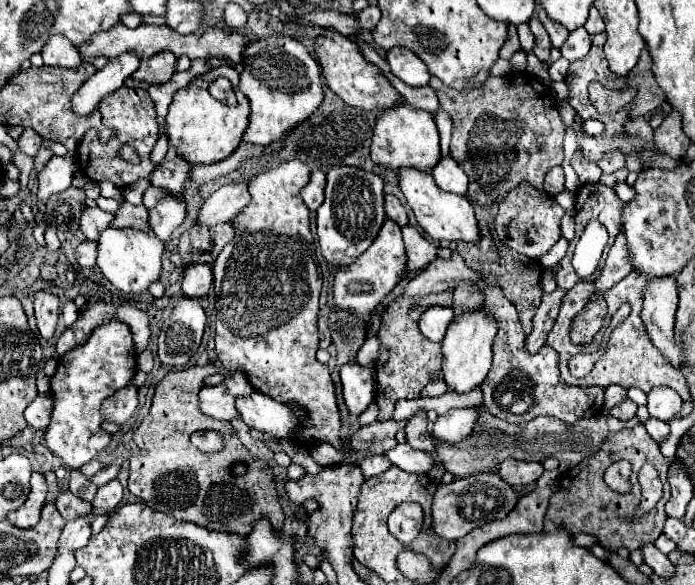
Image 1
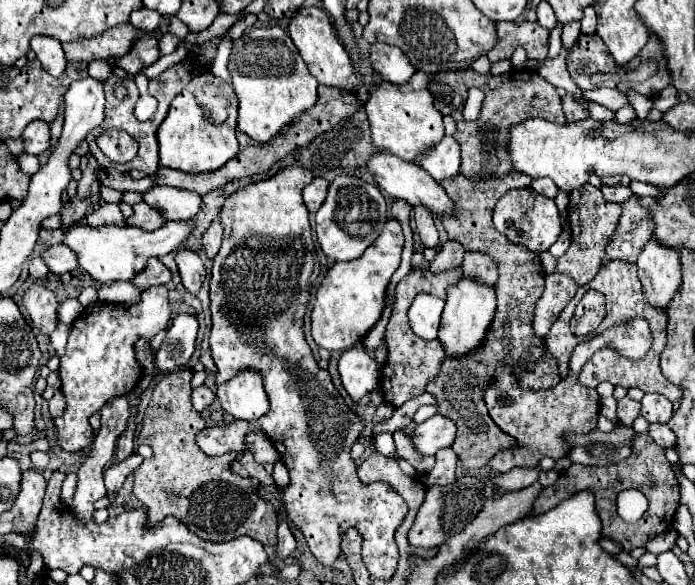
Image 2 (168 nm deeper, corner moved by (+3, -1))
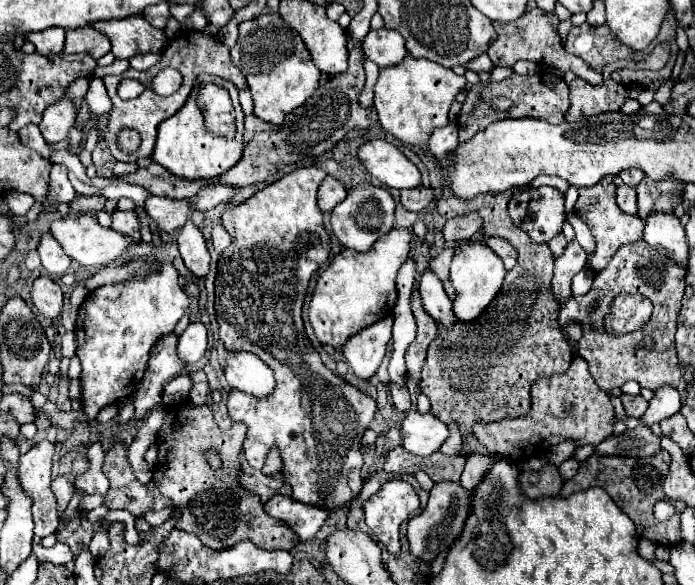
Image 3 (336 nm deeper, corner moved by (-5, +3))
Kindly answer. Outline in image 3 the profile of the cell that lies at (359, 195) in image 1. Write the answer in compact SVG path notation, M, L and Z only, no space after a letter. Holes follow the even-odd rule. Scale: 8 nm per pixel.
M370 182L356 184L352 190L348 190L346 200L332 210L330 226L332 234L338 238L338 242L344 248L366 252L380 236L390 232L390 228L394 226L394 198L386 188L374 186Z

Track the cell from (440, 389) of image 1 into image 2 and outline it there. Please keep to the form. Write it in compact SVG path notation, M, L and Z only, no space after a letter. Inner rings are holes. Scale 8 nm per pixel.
M424 392L424 394L420 394L420 396L412 398L412 400L408 400L408 402L406 402L406 404L402 404L400 408L394 408L394 414L392 414L392 418L388 418L386 422L382 422L382 424L374 426L374 434L402 430L404 426L408 426L408 424L412 422L412 416L414 416L414 412L416 412L420 406L424 406L424 404L436 404L434 396L430 396L428 392Z

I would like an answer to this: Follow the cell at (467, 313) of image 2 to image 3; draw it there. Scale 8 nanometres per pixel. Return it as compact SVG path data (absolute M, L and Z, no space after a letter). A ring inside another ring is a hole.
M470 244L470 246L458 248L458 252L452 260L452 266L450 266L450 280L456 290L456 298L454 298L456 320L458 322L472 322L478 316L482 316L486 312L486 308L490 306L490 302L500 292L504 276L506 276L506 270L504 270L500 258L494 256L494 252L488 246Z

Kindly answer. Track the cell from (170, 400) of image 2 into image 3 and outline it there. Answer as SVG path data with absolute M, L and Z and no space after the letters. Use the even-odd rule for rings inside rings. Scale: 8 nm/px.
M190 400L164 406L166 418L156 436L158 462L154 466L152 482L160 494L170 498L174 514L180 514L176 528L196 534L208 548L230 548L248 538L264 550L292 550L294 532L280 520L272 518L258 494L244 488L240 482L242 464L238 454L246 438L246 424L234 422L228 430L220 430L208 406L196 406ZM216 450L222 466L212 470L206 452Z

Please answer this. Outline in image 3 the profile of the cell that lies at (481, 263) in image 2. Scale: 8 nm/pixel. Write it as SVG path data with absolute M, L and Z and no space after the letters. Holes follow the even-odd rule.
M486 238L484 244L496 252L496 256L504 262L504 268L506 270L512 270L512 266L516 264L516 250L506 242L506 240L500 240L500 238Z

